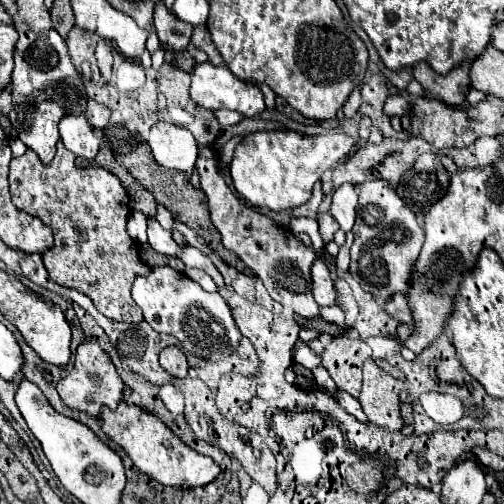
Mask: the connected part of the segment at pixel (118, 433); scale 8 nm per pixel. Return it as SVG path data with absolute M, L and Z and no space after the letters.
M120 402L116 410L102 408L98 418L104 434L126 450L134 466L142 474L148 474L150 478L162 482L164 486L182 486L182 488L206 486L212 480L216 480L216 476L220 474L220 468L212 458L202 456L196 450L182 444L168 426L164 426L154 414L142 410L140 406L134 404L130 406L126 402Z

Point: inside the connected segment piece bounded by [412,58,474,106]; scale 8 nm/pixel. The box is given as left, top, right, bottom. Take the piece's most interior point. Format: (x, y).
(451, 88)

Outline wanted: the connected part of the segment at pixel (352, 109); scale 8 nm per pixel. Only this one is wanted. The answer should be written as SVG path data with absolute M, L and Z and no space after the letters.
M356 88L352 94L350 94L350 98L346 100L346 104L344 104L344 108L342 108L342 112L344 112L344 116L346 118L352 118L356 112L358 112L358 108L360 108L360 104L362 104L362 100L360 100L360 90Z

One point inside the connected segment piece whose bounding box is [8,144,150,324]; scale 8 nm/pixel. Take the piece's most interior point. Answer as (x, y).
(87, 210)

